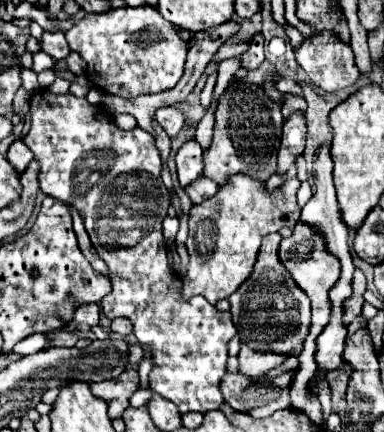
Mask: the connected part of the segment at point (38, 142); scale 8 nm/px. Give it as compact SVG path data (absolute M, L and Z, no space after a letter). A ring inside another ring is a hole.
M232 20L232 22L226 22L226 24L222 24L222 26L216 26L214 30L204 30L202 34L196 34L196 40L194 40L194 44L192 44L192 48L190 48L190 52L188 52L184 76L182 76L180 82L178 82L172 90L168 90L168 92L154 94L154 96L138 96L138 98L134 98L134 100L122 100L122 98L116 98L116 96L110 96L110 94L102 94L100 106L102 106L110 116L122 114L122 112L132 114L132 116L138 120L138 126L140 126L140 128L134 128L134 130L128 130L128 132L126 132L126 130L120 130L118 126L114 126L114 122L110 120L108 114L104 114L102 110L94 110L94 106L90 106L90 104L86 102L86 98L76 98L76 96L72 96L72 94L56 96L56 94L52 94L50 90L38 90L38 92L32 94L32 100L30 100L32 128L30 128L28 136L24 138L24 144L34 152L34 158L36 158L36 162L40 164L40 190L42 190L46 196L56 198L56 200L60 200L60 202L72 206L72 208L82 216L92 246L98 250L100 258L102 258L102 260L108 264L108 268L110 268L112 292L100 302L104 316L110 318L110 320L124 316L124 318L128 318L128 320L134 324L134 336L136 336L136 340L138 340L142 346L148 346L150 352L152 352L154 368L152 368L152 372L150 372L150 388L152 388L154 392L158 392L162 398L174 402L174 404L178 406L180 414L186 414L186 412L200 412L200 414L206 414L206 412L210 412L210 410L218 410L218 408L224 404L218 384L220 384L220 380L222 380L224 374L226 374L226 360L228 360L228 348L226 348L226 346L228 346L228 342L238 334L238 330L236 330L236 326L232 324L232 316L230 316L228 312L220 312L216 306L210 306L206 300L182 302L182 296L180 296L180 286L182 286L182 284L180 284L180 280L172 274L172 268L170 268L168 256L166 256L166 244L164 244L164 238L162 238L162 220L166 218L166 210L168 210L168 206L170 206L170 196L168 196L168 190L166 190L166 186L164 186L164 182L162 182L162 178L160 178L160 166L162 166L162 160L164 160L164 162L168 160L168 154L170 154L170 138L168 138L168 134L158 126L158 122L154 122L154 112L156 112L158 108L162 108L162 106L168 106L168 104L176 104L176 102L186 100L186 96L194 90L198 78L204 74L204 68L208 66L208 62L210 62L210 58L216 54L216 50L218 50L228 38L232 38L232 36L238 34L238 32L240 32L240 26L238 26L238 22Z

